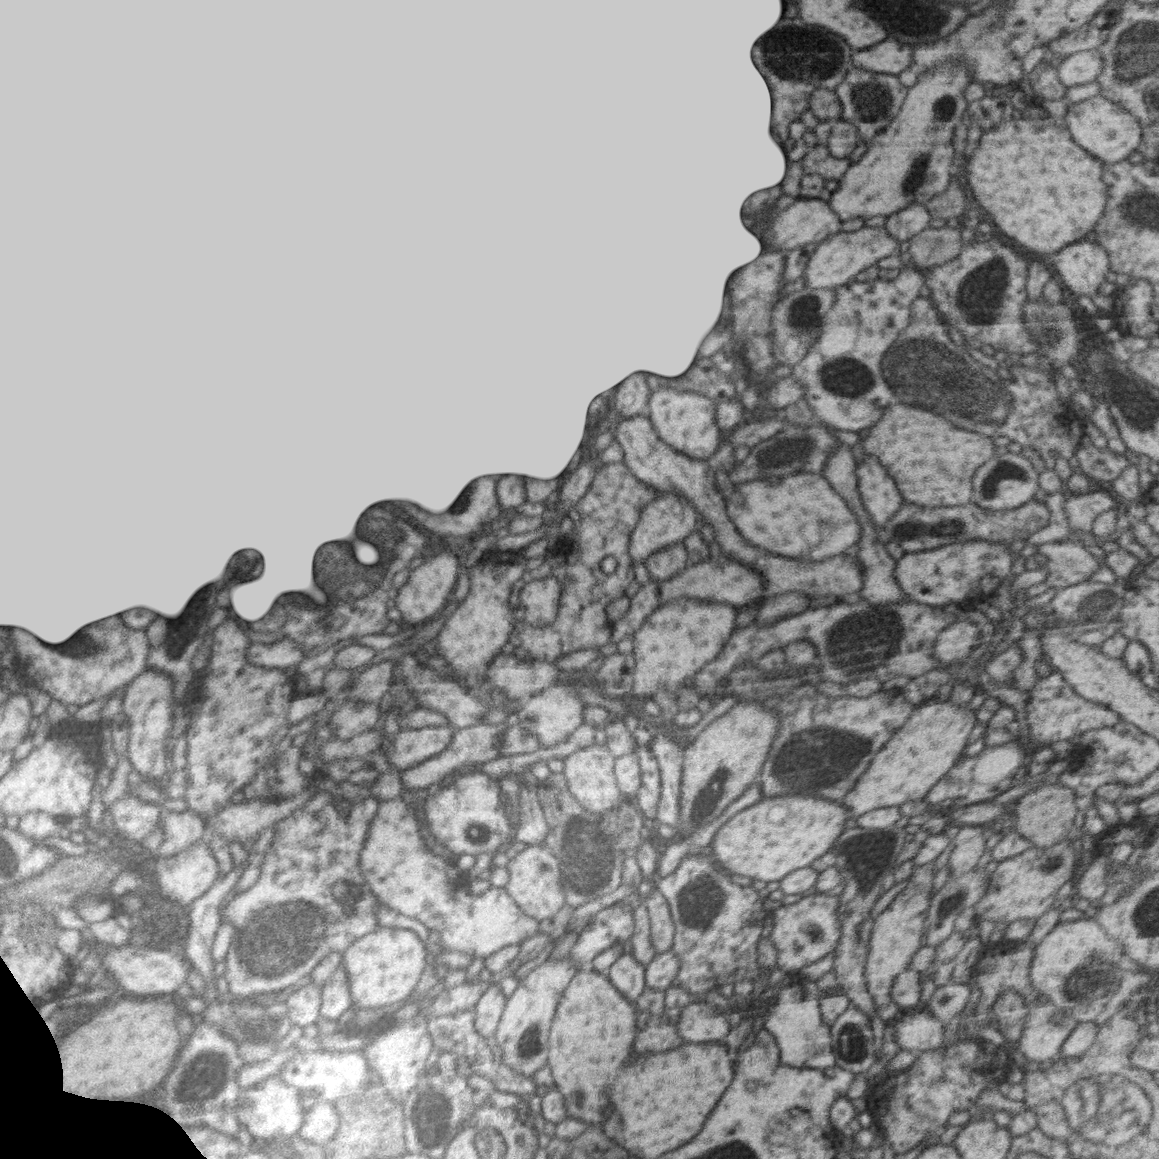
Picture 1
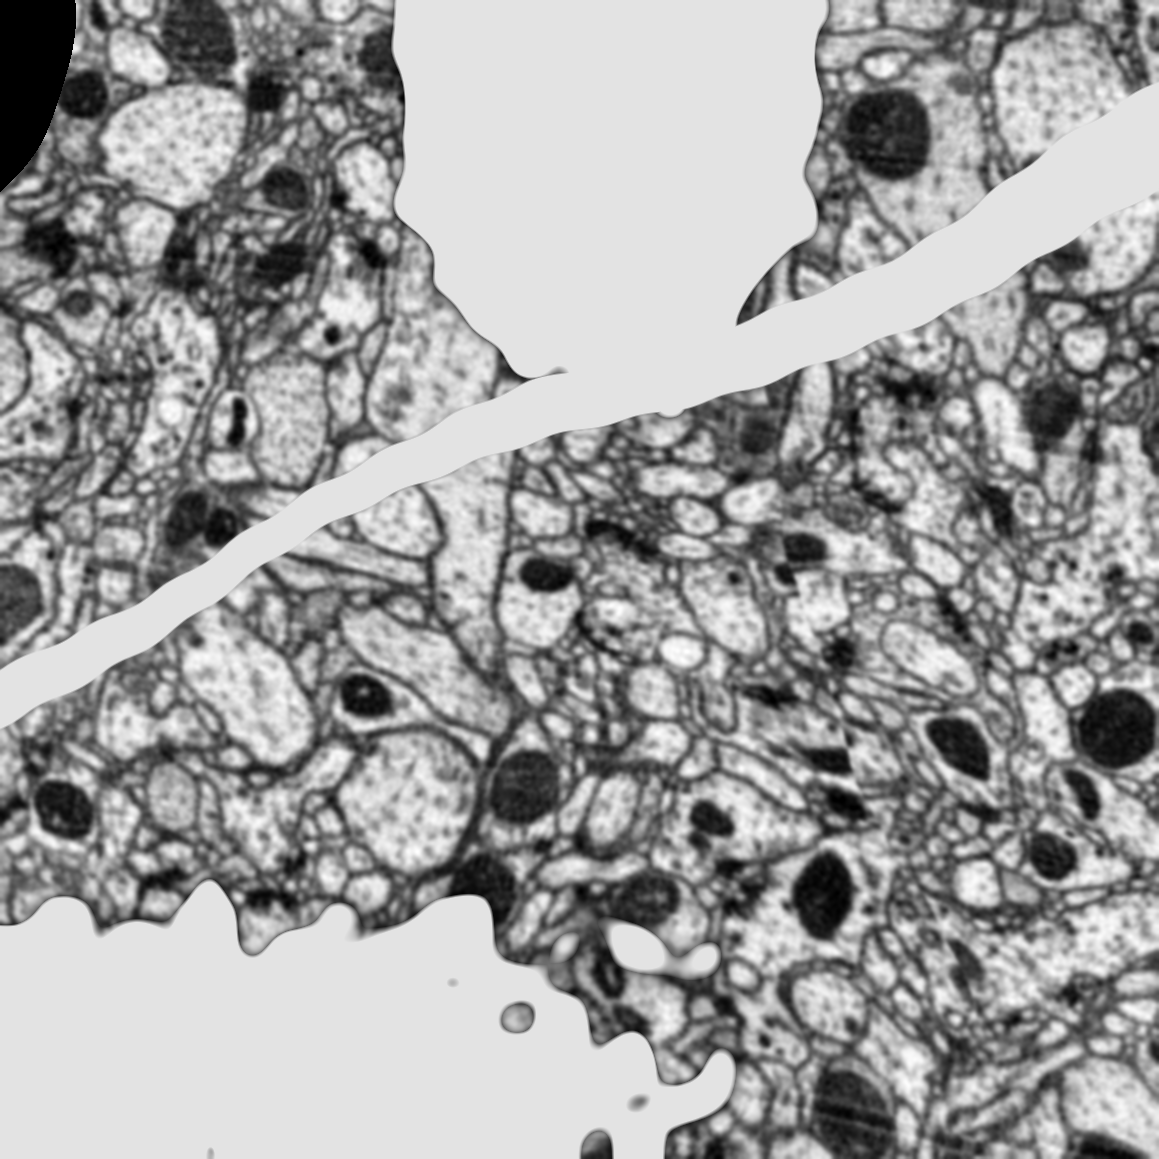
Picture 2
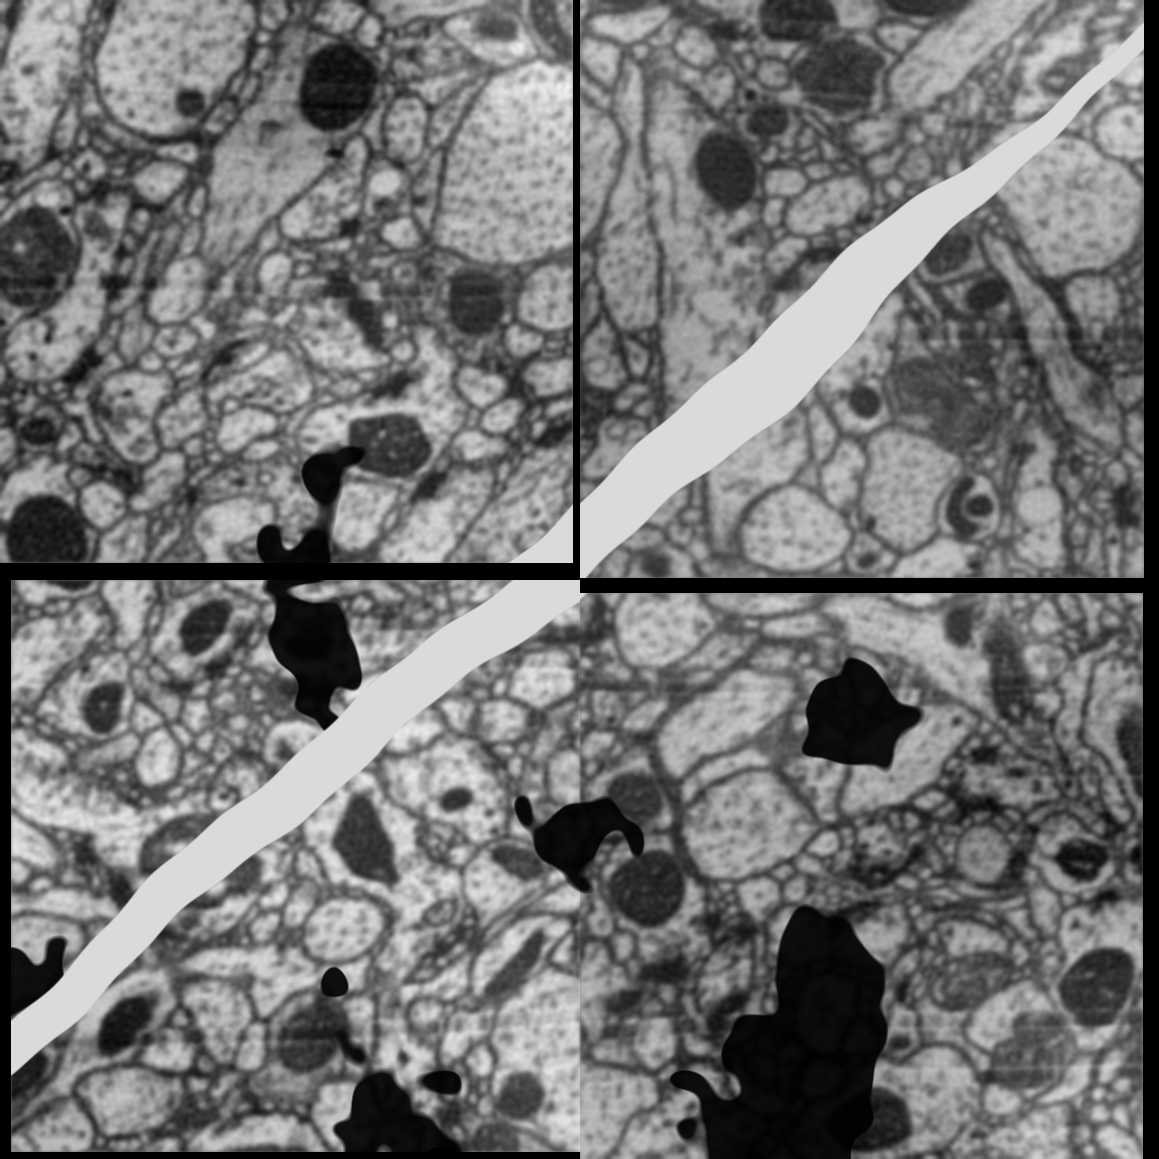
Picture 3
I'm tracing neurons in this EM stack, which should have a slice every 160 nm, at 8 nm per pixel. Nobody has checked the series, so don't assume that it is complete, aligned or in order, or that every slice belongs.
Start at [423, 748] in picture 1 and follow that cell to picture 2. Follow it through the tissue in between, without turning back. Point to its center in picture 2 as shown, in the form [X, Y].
[764, 775]

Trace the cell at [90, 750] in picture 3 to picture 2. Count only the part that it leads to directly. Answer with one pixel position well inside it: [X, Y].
[1020, 891]

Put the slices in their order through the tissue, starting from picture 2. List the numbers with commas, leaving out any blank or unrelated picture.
2, 3, 1

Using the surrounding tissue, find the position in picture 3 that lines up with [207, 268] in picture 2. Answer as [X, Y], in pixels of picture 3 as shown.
[1030, 347]

